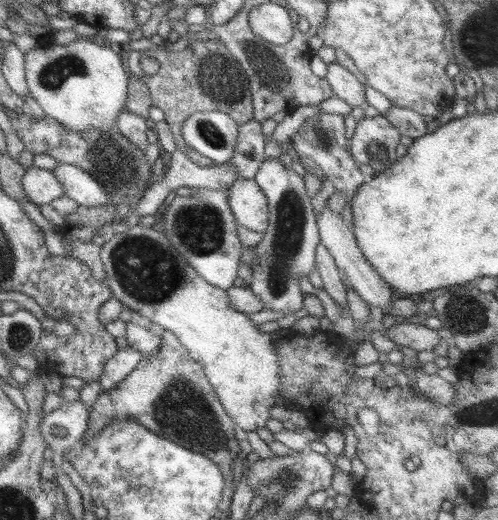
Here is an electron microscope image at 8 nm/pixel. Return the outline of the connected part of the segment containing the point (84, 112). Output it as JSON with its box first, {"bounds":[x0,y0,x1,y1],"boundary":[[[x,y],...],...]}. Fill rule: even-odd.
{"bounds":[23,39,127,132],"boundary":[[[77,39],[65,45],[45,44],[38,46],[37,42],[27,53],[23,53],[23,70],[25,70],[25,85],[29,97],[39,105],[45,117],[61,124],[61,127],[71,131],[97,129],[99,132],[113,131],[115,119],[121,109],[125,109],[127,73],[123,70],[119,53],[112,47],[99,46],[91,39]]]}

